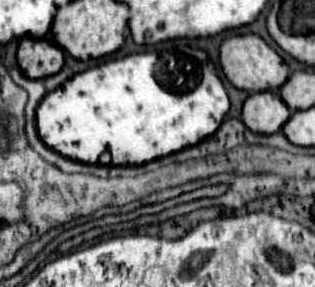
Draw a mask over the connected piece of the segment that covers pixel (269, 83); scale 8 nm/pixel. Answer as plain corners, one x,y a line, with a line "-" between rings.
242,34
230,36
220,46
220,64
226,78
240,90
246,92
262,92
262,90
276,90
288,80
288,66
282,56
272,50
258,34

